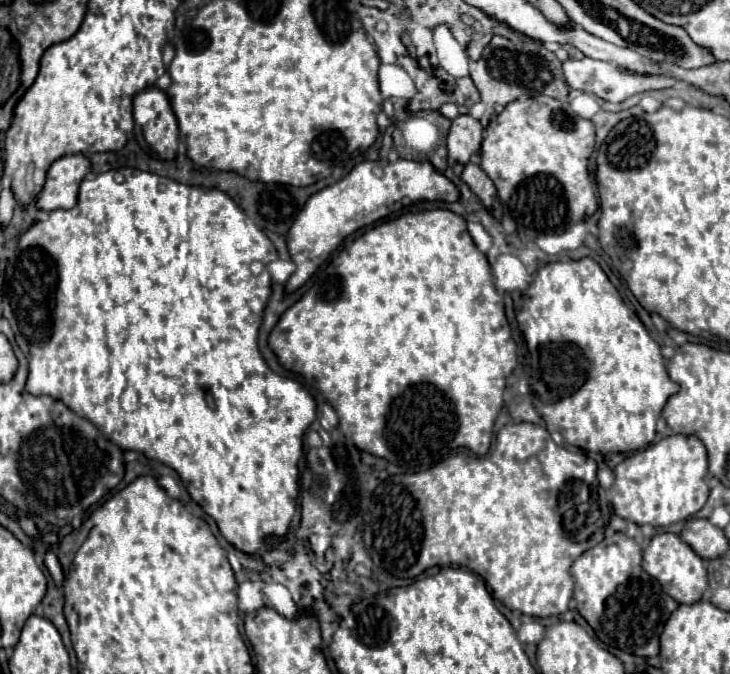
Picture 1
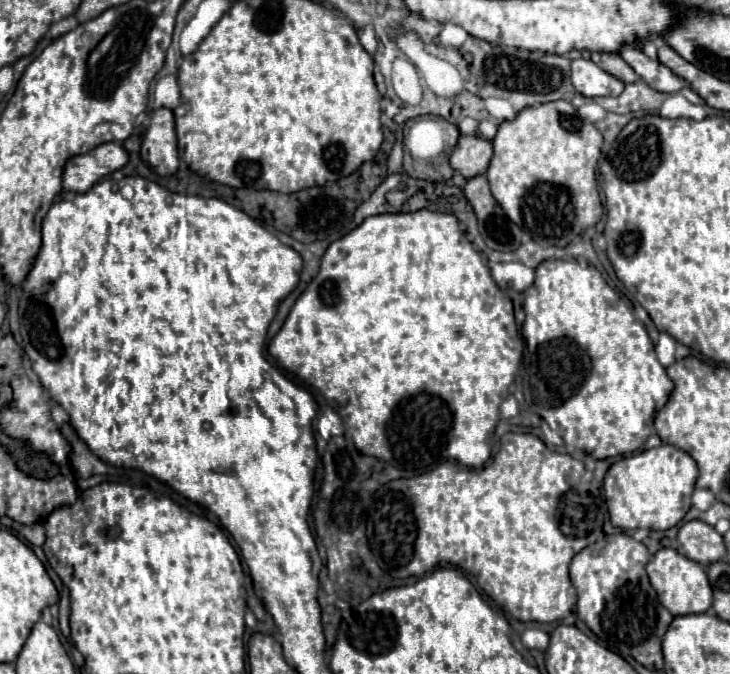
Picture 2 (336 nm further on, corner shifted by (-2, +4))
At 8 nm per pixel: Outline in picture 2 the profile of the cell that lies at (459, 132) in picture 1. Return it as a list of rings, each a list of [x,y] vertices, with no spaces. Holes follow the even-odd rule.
[[[460,136],[454,152],[450,154],[450,164],[456,172],[460,172],[466,180],[488,170],[488,162],[492,158],[492,144],[478,136]]]

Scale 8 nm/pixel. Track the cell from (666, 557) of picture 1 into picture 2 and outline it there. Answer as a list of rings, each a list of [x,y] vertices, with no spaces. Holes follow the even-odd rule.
[[[662,548],[658,550],[652,560],[646,564],[646,572],[650,578],[650,584],[654,586],[658,600],[666,610],[670,610],[672,616],[678,614],[702,614],[712,606],[712,588],[706,578],[706,570],[702,564],[684,558],[674,548]]]

